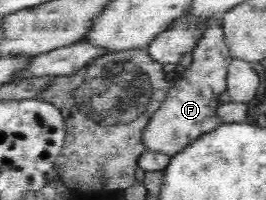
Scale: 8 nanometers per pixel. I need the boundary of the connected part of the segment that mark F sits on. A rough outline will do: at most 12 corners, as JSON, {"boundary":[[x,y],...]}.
{"boundary":[[209,28],[143,142],[174,155],[223,124],[215,109],[232,60]]}

